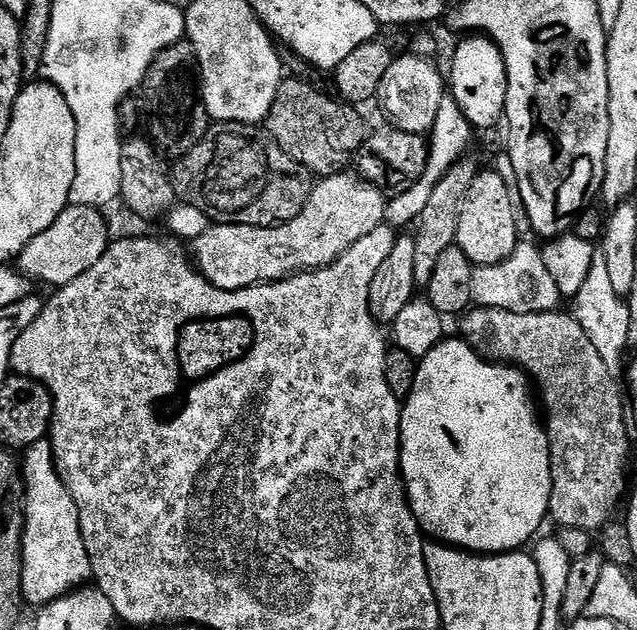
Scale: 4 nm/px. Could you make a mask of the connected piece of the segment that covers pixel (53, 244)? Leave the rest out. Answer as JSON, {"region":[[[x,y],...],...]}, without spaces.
{"region":[[[69,204],[62,215],[58,215],[58,219],[42,231],[42,235],[36,235],[30,243],[26,243],[18,258],[20,272],[33,282],[45,281],[51,287],[74,283],[74,279],[90,271],[90,267],[94,267],[94,263],[98,263],[108,249],[108,221],[102,214],[100,209],[94,207]]]}

